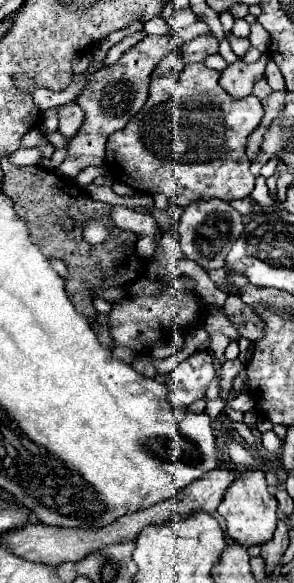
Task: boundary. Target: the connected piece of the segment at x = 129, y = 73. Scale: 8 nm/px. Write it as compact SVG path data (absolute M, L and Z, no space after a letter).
M146 36L134 48L124 52L116 64L104 66L98 72L94 72L92 80L84 86L82 94L78 96L78 106L86 114L84 124L80 126L80 132L72 136L72 140L68 140L68 158L56 168L56 172L68 178L76 178L82 168L104 164L104 144L108 136L116 130L122 130L128 124L128 120L144 106L148 98L152 70L174 48L176 36Z

